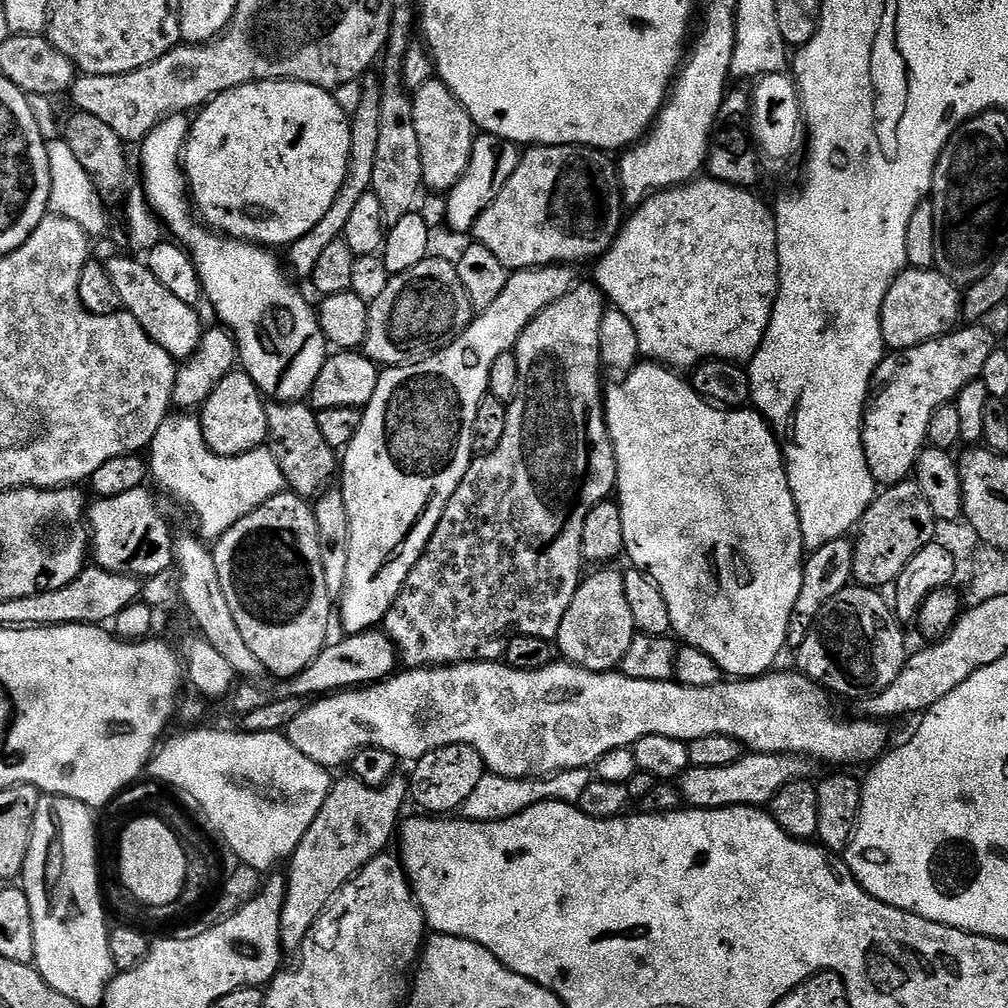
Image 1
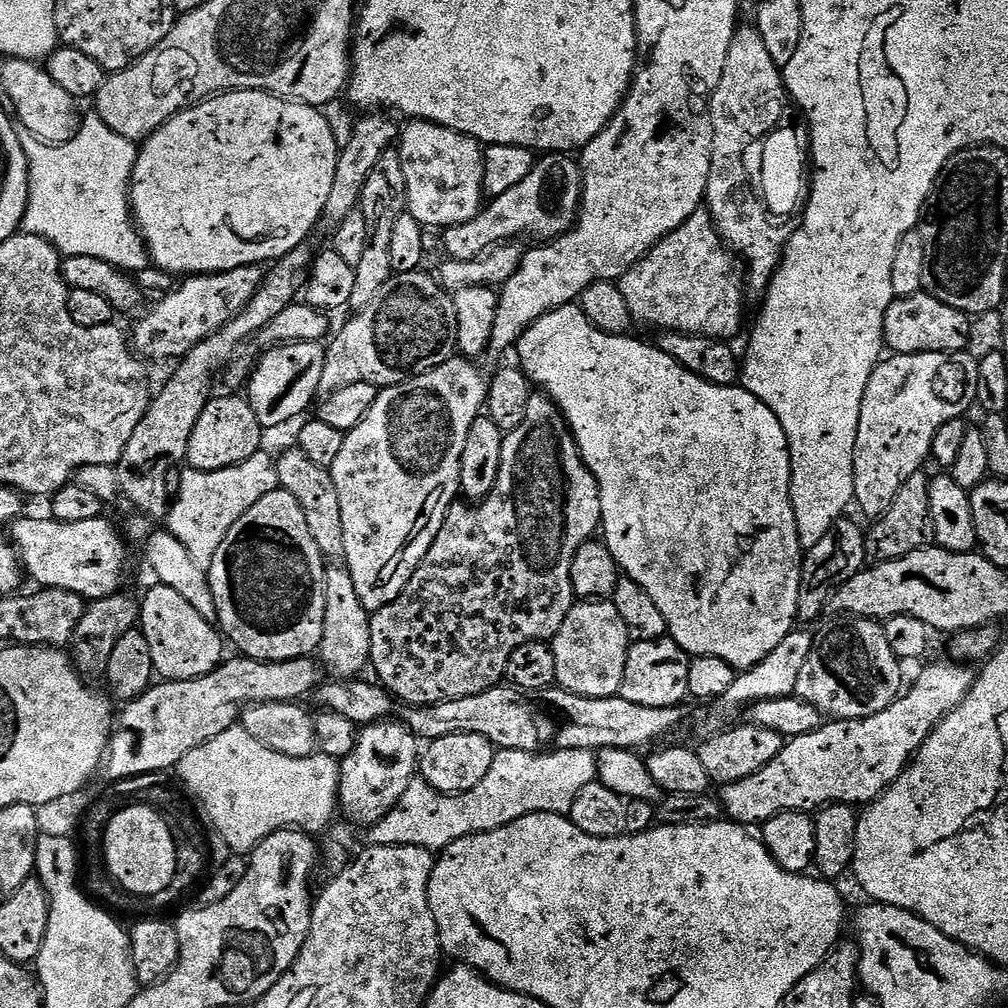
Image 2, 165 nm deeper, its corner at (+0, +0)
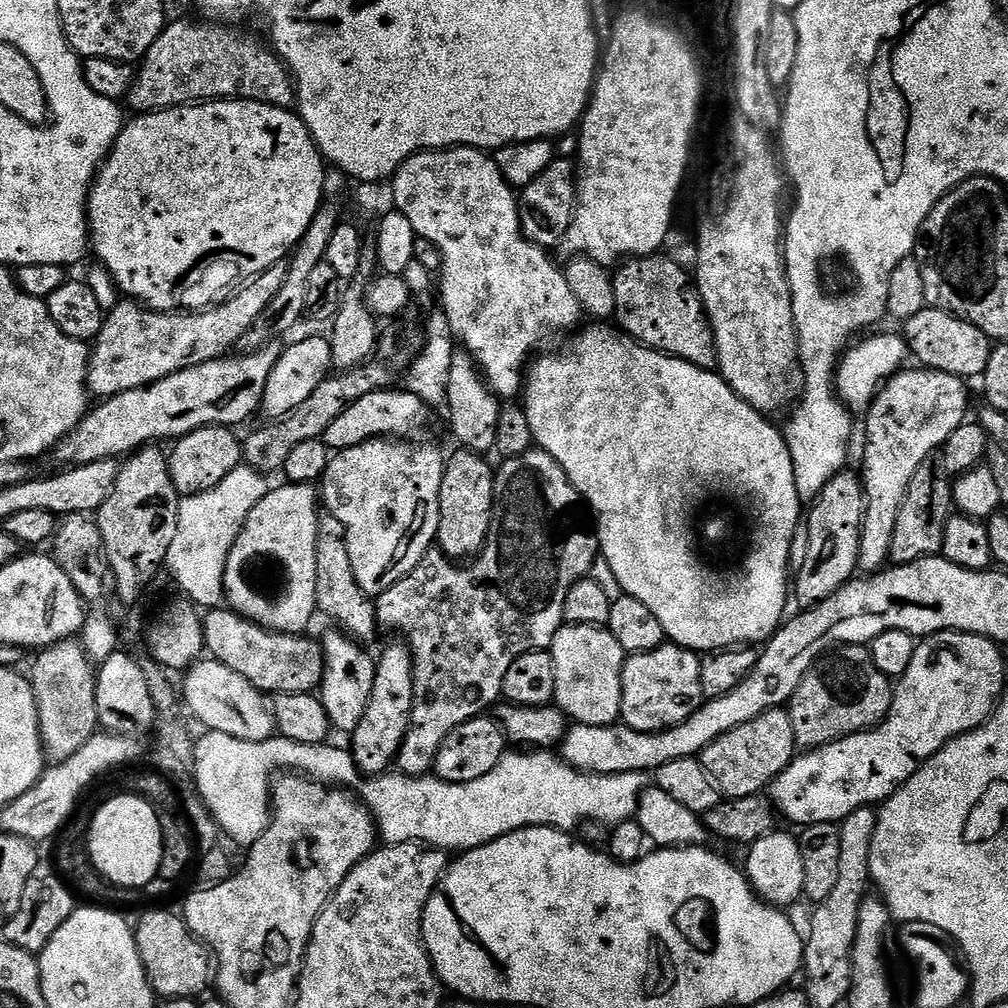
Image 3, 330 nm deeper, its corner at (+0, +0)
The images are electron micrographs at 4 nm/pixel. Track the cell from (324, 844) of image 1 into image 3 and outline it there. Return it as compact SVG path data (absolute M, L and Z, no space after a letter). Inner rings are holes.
M407 643L392 644L378 656L374 694L362 722L350 733L350 751L363 775L387 773L397 763L400 748L408 736L412 707L416 705L416 662Z

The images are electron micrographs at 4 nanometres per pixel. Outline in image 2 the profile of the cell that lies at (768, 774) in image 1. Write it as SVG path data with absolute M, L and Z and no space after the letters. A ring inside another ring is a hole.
M951 658L940 660L937 664L928 664L920 672L920 677L912 684L912 689L905 691L899 698L892 703L886 710L882 710L878 714L874 714L870 718L862 718L861 720L832 720L831 722L821 723L818 730L814 730L810 734L802 734L801 736L791 737L785 743L784 748L778 754L778 758L773 758L770 762L766 762L766 766L762 766L762 770L758 770L758 774L750 774L750 778L742 778L738 782L730 782L723 785L719 789L718 799L722 807L724 807L724 816L729 821L745 826L763 826L767 820L774 818L774 814L782 814L783 812L807 812L815 813L817 810L827 806L827 804L851 804L853 806L867 806L873 800L877 800L887 788L893 784L898 777L904 773L904 769L912 762L912 757L916 755L916 751L920 749L926 742L926 738L940 724L943 718L950 710L954 710L962 702L962 698L966 698L966 694L972 688L974 672L971 672L969 665L964 662L957 662Z

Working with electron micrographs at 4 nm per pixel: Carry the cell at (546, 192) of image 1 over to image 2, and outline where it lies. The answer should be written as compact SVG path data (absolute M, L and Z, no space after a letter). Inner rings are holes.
M563 152L541 155L530 174L526 174L518 186L506 190L506 194L495 197L487 206L481 207L470 222L443 229L443 251L454 260L473 260L495 244L504 244L508 240L528 236L533 236L536 242L557 240L575 225L583 197L584 173L579 163Z

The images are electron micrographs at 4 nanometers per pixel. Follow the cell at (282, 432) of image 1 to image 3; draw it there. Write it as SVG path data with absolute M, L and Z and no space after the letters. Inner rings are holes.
M328 514L319 521L320 529L317 538L317 600L319 602L319 611L325 612L332 620L337 620L339 627L354 640L369 642L376 636L378 629L378 619L376 617L376 606L373 597L368 596L362 586L358 586L358 578L354 576L354 562L350 562L350 550L346 542L346 526L334 514Z

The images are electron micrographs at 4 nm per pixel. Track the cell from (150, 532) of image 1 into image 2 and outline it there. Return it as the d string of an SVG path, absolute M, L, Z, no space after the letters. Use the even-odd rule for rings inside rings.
M106 516L83 522L28 519L21 518L11 525L10 539L16 546L23 571L27 575L29 572L40 588L70 590L88 602L112 597L123 589L128 548L123 533Z

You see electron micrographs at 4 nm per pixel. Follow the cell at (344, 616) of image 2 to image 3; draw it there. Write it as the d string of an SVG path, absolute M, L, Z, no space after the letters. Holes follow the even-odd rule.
M343 631L328 632L322 636L325 649L325 676L318 695L330 714L335 729L350 734L366 714L370 700L374 694L374 678L376 677L377 661L367 652L365 645L352 639Z

